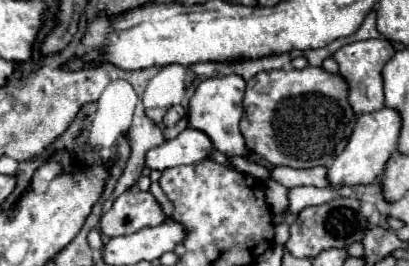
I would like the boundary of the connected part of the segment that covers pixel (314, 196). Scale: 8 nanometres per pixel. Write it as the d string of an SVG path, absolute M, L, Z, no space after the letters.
M294 187L290 191L290 211L296 215L300 213L304 207L310 205L322 205L330 199L334 199L336 195L350 195L350 189L340 187L340 189L318 189L318 187Z

